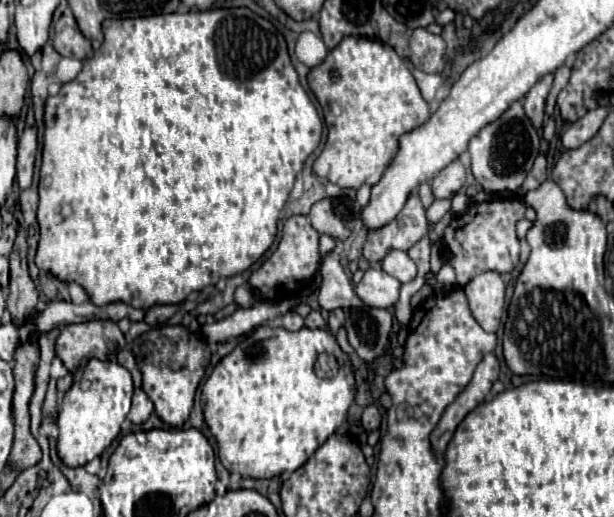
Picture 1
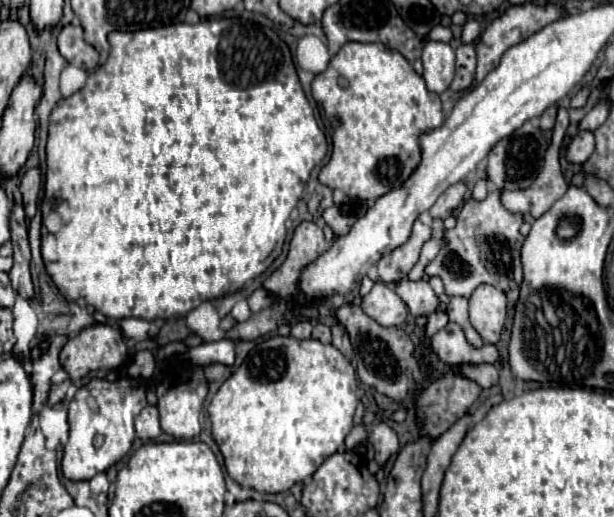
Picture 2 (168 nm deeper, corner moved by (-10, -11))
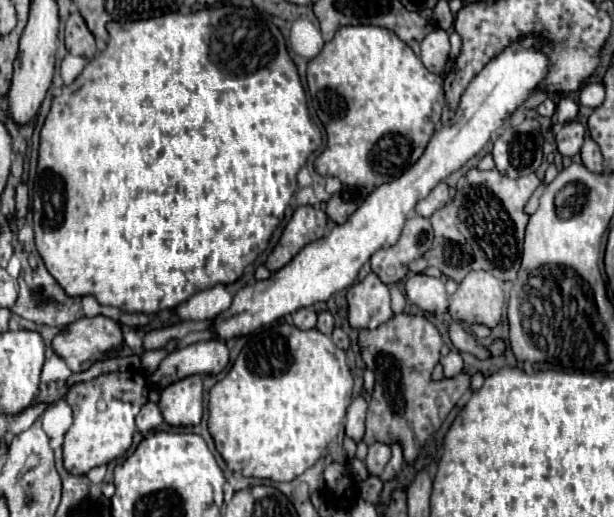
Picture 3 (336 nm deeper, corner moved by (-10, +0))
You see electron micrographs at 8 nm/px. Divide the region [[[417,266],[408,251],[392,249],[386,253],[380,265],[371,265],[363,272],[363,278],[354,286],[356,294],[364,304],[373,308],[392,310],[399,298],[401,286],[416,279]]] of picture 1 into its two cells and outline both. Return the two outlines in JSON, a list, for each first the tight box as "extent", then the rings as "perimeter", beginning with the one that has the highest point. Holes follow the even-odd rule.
[{"extent":[380,249,417,285],"perimeter":[[[392,249],[382,259],[380,267],[390,276],[396,277],[402,285],[416,279],[417,266],[408,251]]]},{"extent":[354,265,401,310],"perimeter":[[[371,265],[363,272],[361,282],[354,289],[364,304],[392,310],[401,294],[401,286],[401,282],[382,270],[380,265]]]}]

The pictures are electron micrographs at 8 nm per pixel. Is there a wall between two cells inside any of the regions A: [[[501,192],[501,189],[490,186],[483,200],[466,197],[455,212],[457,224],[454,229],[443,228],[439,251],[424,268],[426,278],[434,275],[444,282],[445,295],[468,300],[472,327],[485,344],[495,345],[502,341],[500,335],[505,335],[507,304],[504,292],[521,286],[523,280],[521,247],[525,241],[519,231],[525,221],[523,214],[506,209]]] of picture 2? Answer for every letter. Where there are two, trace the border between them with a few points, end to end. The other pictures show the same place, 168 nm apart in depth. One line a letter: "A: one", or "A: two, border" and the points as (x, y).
A: two, border (504, 291), (491, 284), (480, 283), (471, 292), (468, 299)

